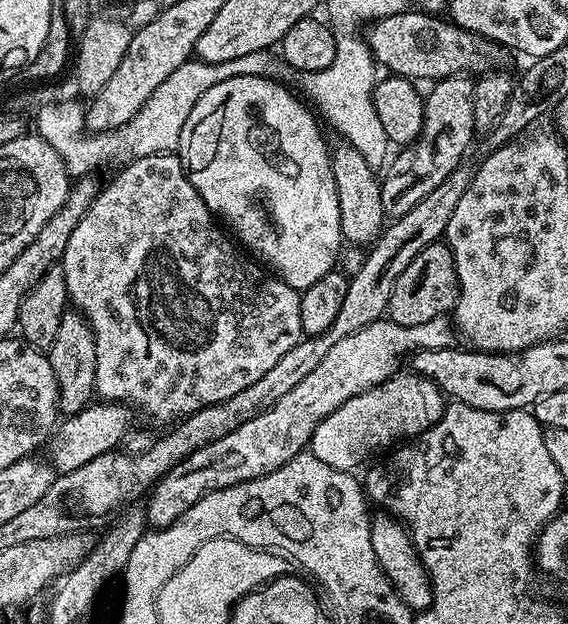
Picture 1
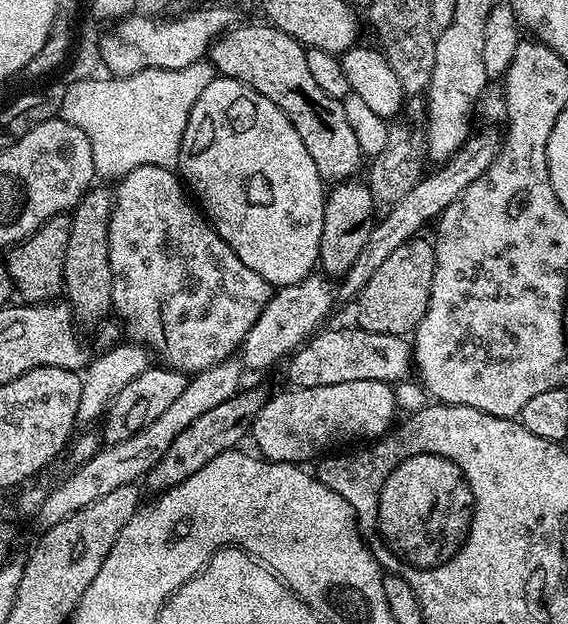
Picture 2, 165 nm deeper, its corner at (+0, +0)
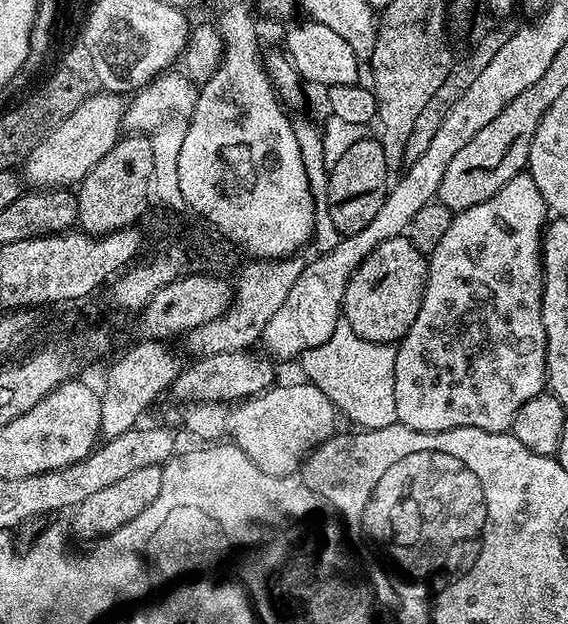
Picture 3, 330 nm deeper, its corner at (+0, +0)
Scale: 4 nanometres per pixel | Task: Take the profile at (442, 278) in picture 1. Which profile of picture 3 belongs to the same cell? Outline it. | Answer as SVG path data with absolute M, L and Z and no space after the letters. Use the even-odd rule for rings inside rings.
M407 235L383 240L352 272L344 295L343 319L360 338L375 344L395 345L414 326L422 306L424 287L428 281L425 253L412 244Z

